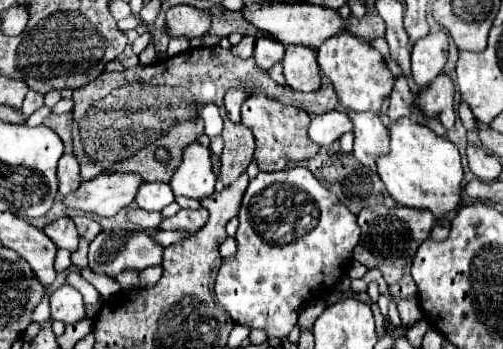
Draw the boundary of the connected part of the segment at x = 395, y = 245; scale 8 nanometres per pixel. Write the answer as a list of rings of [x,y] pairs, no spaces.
[[[372,205],[360,211],[358,225],[362,229],[362,239],[354,249],[354,259],[366,265],[368,269],[378,269],[386,279],[394,301],[402,297],[416,297],[416,285],[410,275],[410,265],[414,259],[416,249],[430,237],[430,229],[434,225],[434,215],[430,211],[420,211],[412,207],[386,207],[386,205]]]

